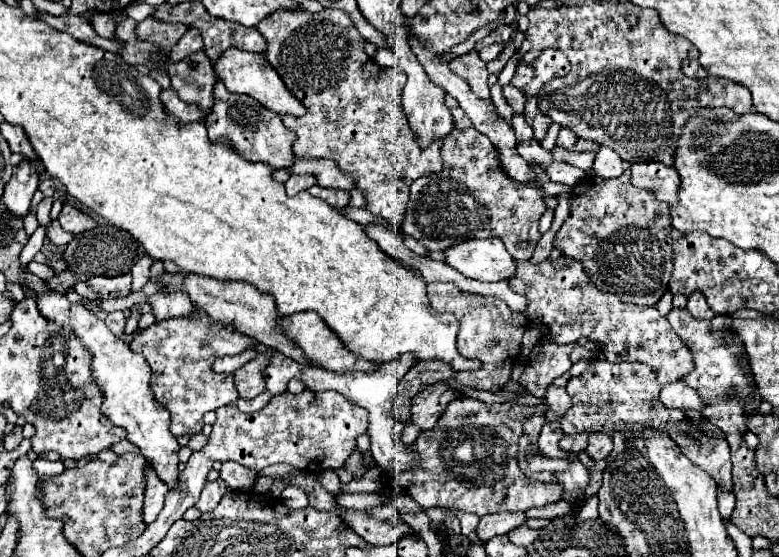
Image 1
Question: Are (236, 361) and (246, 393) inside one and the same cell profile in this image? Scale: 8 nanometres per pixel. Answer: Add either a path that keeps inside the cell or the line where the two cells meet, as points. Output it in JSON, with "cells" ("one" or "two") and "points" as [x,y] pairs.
{"cells":"two","points":[[233,374],[237,369],[240,369],[243,365],[257,357],[258,354]]}

